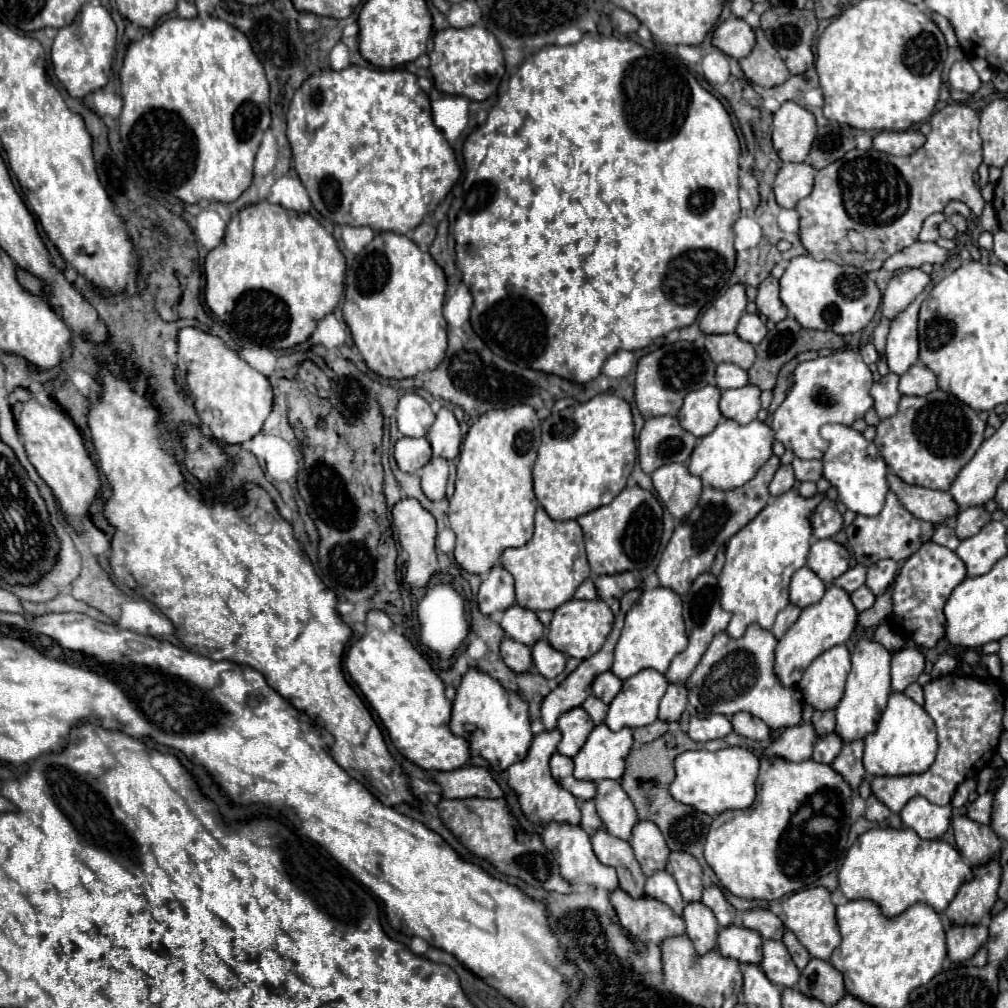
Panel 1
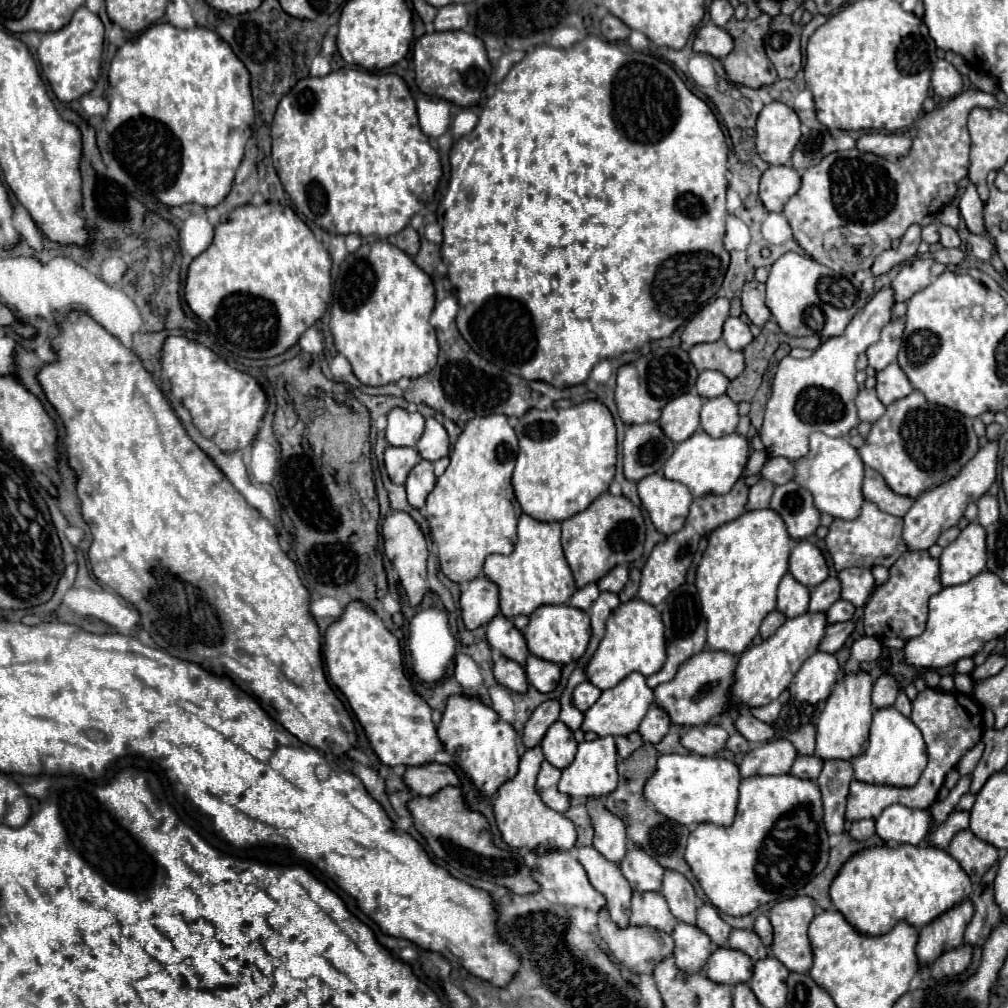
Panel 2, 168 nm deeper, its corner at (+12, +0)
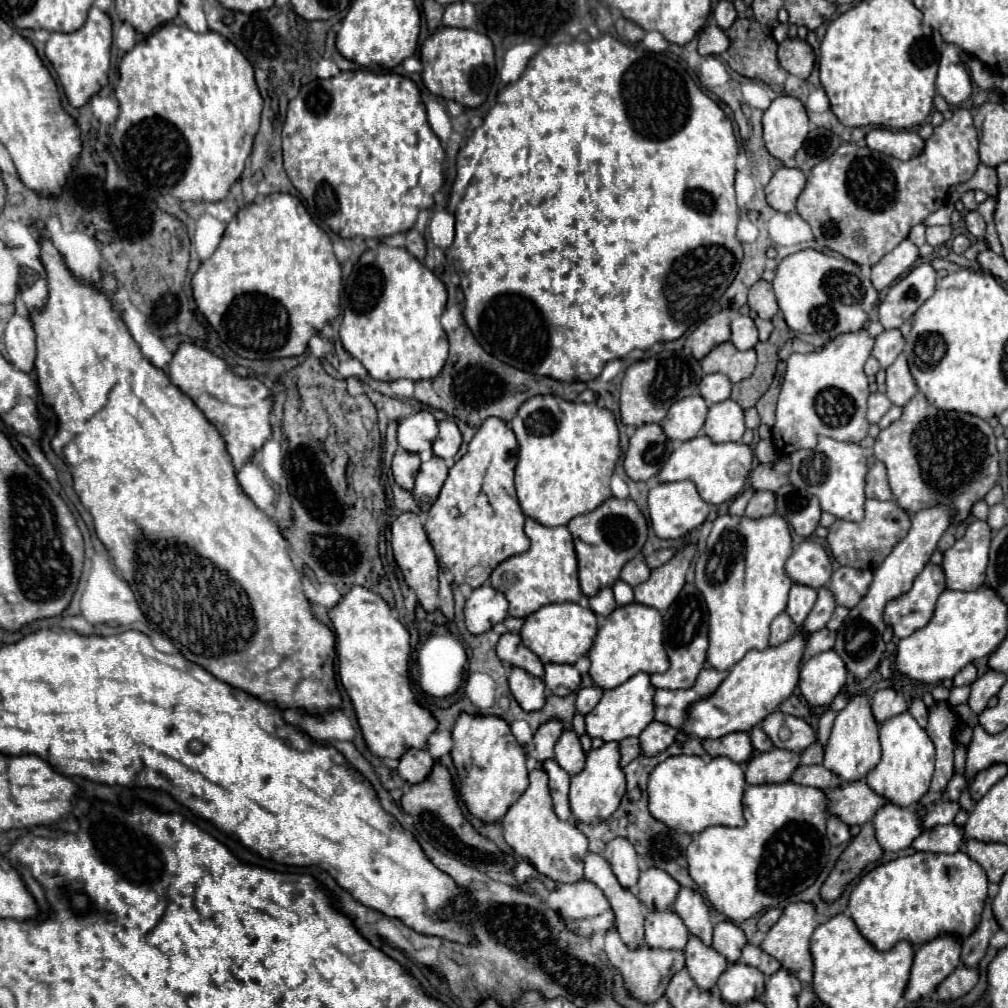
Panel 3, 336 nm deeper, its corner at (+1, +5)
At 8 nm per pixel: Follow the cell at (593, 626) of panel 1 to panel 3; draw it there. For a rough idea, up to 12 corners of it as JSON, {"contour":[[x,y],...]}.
{"contour":[[551,603],[529,615],[521,643],[541,663],[587,655],[591,609]]}

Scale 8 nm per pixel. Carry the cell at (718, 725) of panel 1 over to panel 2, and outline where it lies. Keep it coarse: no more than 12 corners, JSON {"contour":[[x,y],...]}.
{"contour":[[716,724],[690,726],[682,746],[710,756],[724,748],[728,732]]}

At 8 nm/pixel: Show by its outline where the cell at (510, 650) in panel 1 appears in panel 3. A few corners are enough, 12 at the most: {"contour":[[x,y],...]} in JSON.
{"contour":[[511,669],[509,687],[523,711],[545,705],[545,683]]}

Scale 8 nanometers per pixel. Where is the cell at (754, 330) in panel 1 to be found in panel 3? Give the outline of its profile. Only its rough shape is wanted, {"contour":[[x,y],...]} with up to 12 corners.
{"contour":[[735,315],[731,343],[739,351],[757,345],[757,327],[751,317]]}

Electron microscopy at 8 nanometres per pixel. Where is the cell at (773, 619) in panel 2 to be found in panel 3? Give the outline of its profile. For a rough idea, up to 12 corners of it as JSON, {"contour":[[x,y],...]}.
{"contour":[[787,613],[771,623],[769,645],[777,647],[797,633]]}

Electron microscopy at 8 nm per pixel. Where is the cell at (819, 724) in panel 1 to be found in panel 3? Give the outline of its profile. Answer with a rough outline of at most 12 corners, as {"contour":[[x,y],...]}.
{"contour":[[819,741],[801,753],[803,765],[823,761],[823,747]]}

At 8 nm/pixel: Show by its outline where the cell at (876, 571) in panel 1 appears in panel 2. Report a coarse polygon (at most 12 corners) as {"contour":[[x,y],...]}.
{"contour":[[870,568],[838,572],[842,598],[864,606],[876,586]]}

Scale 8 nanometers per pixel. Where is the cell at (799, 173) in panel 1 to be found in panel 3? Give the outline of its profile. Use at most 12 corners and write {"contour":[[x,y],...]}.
{"contour":[[781,167],[765,187],[767,203],[795,211],[805,187],[801,169]]}

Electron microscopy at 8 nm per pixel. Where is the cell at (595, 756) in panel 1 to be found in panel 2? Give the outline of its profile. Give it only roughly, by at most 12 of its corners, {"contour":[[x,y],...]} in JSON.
{"contour":[[614,736],[578,744],[558,790],[602,798],[618,782]]}

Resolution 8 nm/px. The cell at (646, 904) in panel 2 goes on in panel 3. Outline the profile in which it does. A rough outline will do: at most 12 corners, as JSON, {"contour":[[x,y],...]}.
{"contour":[[673,911],[645,917],[645,945],[685,949],[689,931]]}

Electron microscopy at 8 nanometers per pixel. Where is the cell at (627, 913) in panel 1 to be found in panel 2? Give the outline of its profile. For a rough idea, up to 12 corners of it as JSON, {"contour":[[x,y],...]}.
{"contour":[[606,908],[598,930],[610,954],[650,974],[674,940],[650,926],[614,926]]}

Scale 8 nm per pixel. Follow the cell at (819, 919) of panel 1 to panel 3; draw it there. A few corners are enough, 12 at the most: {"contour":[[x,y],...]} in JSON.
{"contour":[[791,903],[759,947],[801,983],[813,979],[811,903]]}

